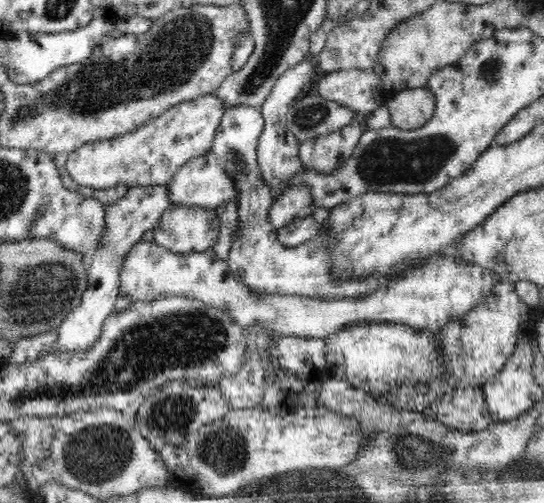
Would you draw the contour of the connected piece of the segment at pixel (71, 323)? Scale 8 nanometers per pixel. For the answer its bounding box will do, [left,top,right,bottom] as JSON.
[55,186,169,355]

